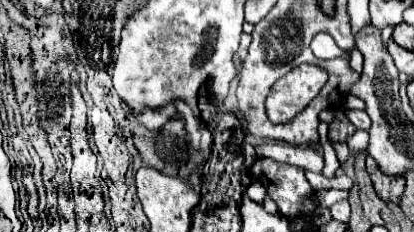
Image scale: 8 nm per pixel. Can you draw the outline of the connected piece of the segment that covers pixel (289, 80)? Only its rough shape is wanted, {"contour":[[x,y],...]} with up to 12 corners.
{"contour":[[303,63],[275,81],[269,121],[289,121],[323,89],[325,69]]}

